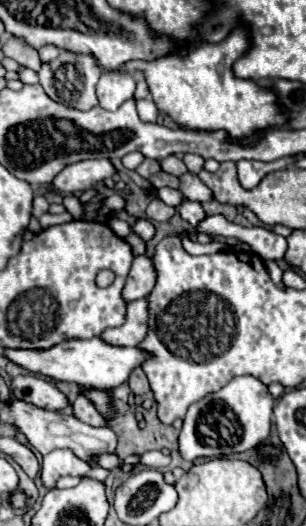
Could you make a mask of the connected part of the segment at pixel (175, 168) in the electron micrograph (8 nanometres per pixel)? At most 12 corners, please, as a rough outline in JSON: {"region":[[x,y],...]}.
{"region":[[176,156],[162,160],[162,170],[174,176],[188,171],[184,162]]}

